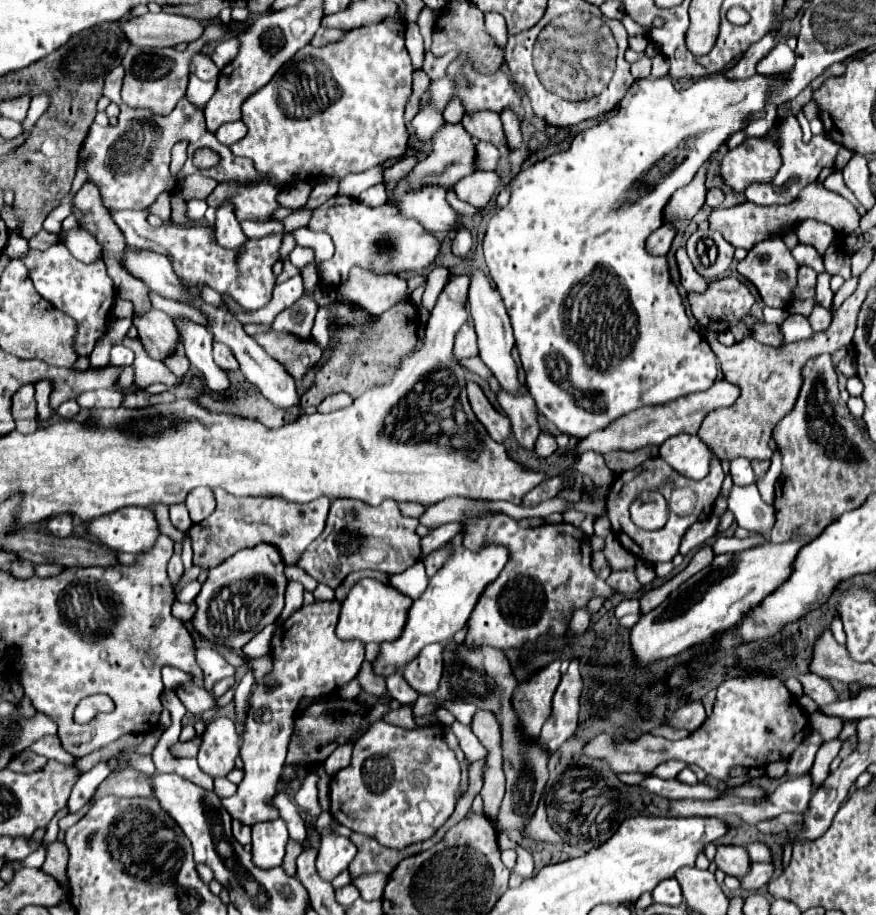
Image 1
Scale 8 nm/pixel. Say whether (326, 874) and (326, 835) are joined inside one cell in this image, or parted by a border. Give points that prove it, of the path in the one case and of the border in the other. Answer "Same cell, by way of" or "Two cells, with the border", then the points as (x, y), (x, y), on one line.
Same cell, by way of (328, 855)

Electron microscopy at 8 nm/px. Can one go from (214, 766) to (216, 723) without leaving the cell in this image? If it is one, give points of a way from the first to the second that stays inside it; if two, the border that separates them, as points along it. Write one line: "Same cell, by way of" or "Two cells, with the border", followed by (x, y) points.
Same cell, by way of (214, 762), (222, 748)

